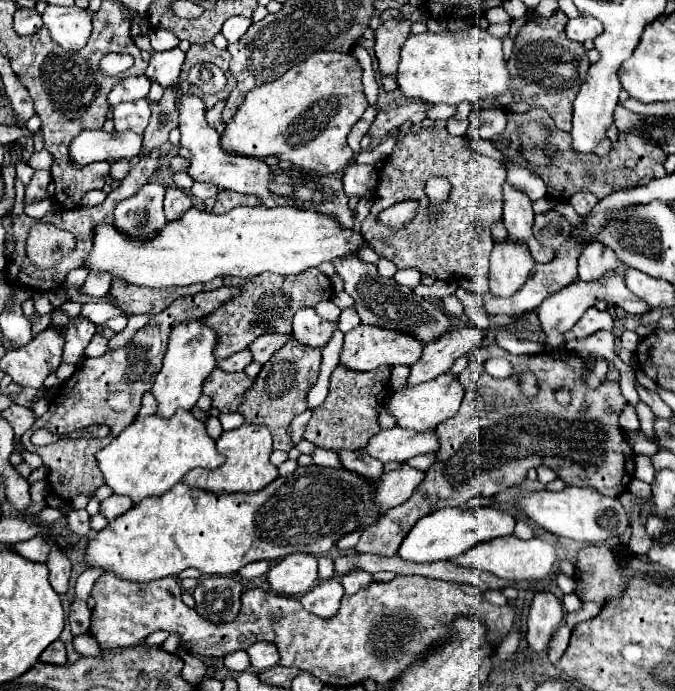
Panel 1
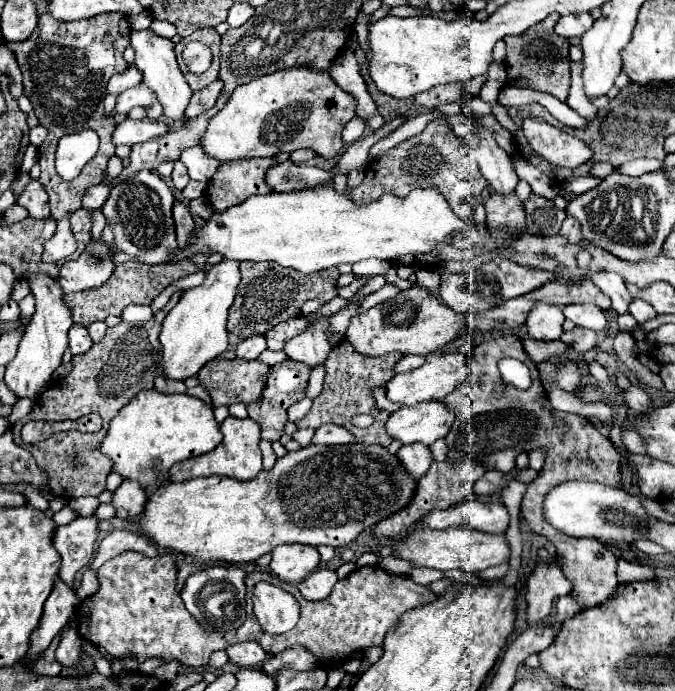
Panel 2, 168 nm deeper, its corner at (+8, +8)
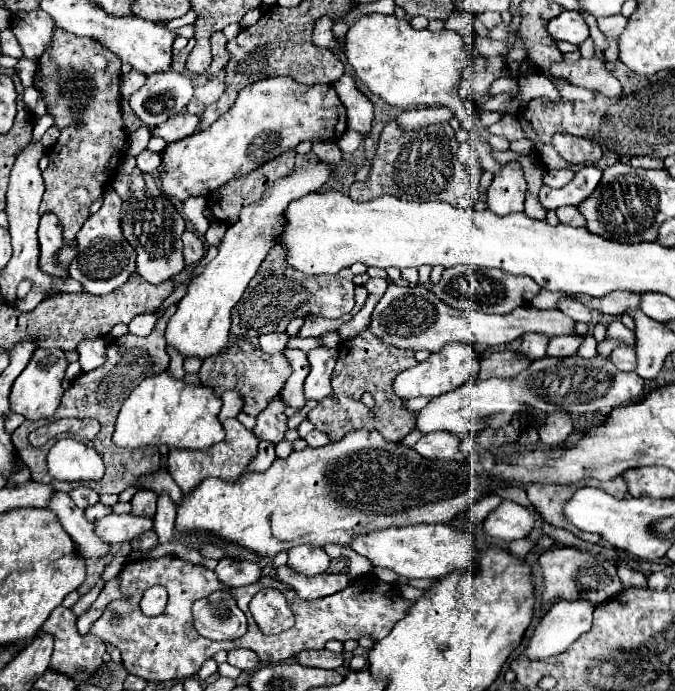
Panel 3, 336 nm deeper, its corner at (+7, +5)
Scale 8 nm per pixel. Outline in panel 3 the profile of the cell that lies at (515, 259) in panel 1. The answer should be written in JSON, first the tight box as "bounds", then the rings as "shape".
{"bounds":[487,162,525,216],"shape":[[[509,162],[493,178],[493,184],[487,190],[487,206],[497,216],[507,216],[511,212],[525,210],[525,178],[519,164]]]}

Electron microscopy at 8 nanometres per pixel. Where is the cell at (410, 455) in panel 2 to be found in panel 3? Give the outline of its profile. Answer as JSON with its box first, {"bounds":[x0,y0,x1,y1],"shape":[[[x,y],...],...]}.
{"bounds":[413,432,459,460],"shape":[[[431,432],[423,434],[413,448],[429,460],[455,460],[459,456],[459,438],[449,432]]]}

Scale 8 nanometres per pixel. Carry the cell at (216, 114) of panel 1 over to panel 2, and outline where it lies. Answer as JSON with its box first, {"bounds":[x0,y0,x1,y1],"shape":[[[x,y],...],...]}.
{"bounds":[184,79,222,117],"shape":[[[216,79],[216,81],[210,83],[208,87],[204,87],[204,89],[196,91],[196,93],[192,93],[190,103],[188,103],[184,115],[186,115],[186,117],[196,117],[196,115],[204,113],[206,109],[210,109],[210,107],[216,103],[216,97],[220,95],[220,91],[222,91],[222,81]]]}

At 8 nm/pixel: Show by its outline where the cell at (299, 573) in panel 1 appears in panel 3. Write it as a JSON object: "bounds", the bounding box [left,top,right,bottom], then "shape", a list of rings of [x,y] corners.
{"bounds":[287,544,331,576],"shape":[[[307,544],[291,548],[287,554],[289,554],[287,566],[297,574],[305,574],[305,576],[317,576],[325,572],[331,564],[331,558],[325,554],[323,548],[315,548]]]}

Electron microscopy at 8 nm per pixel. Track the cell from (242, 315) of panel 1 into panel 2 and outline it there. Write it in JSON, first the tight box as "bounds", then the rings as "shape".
{"bounds":[228,261,340,339],"shape":[[[244,261],[240,271],[242,271],[242,281],[236,293],[236,301],[230,307],[228,331],[242,339],[258,333],[266,333],[278,323],[296,317],[300,313],[300,307],[308,299],[320,299],[328,303],[330,299],[338,297],[340,271],[336,267],[328,271],[318,271],[312,275],[302,275],[294,269],[284,269],[278,263],[270,263],[270,261],[264,261],[264,263]]]}

